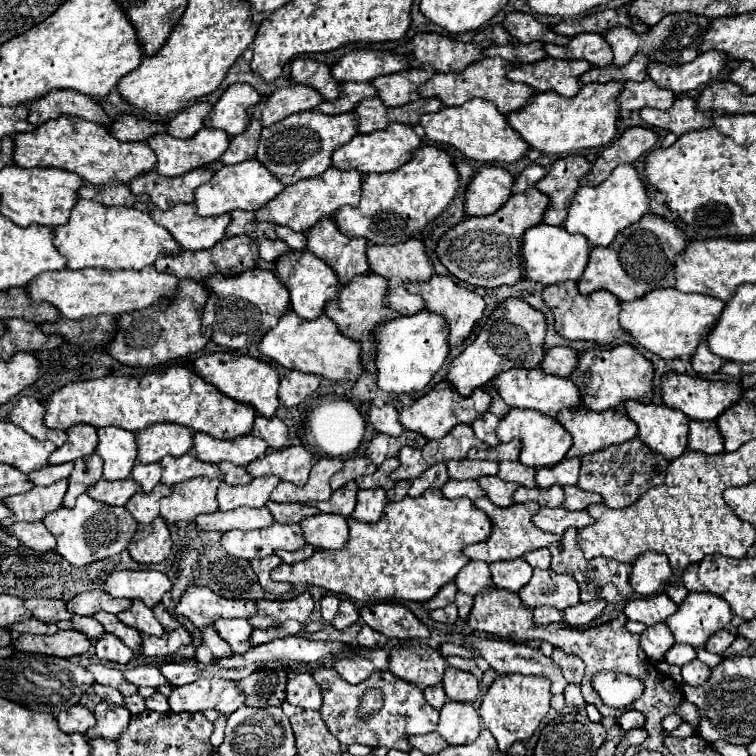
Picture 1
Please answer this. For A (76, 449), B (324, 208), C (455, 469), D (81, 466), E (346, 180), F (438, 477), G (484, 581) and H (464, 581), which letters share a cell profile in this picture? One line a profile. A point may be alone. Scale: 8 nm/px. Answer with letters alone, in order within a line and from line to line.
A
B E
C
D
F
G H

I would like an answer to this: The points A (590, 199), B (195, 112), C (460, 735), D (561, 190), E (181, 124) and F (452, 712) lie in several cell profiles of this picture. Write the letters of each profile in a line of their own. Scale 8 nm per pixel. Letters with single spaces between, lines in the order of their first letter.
A
B E
C F
D

